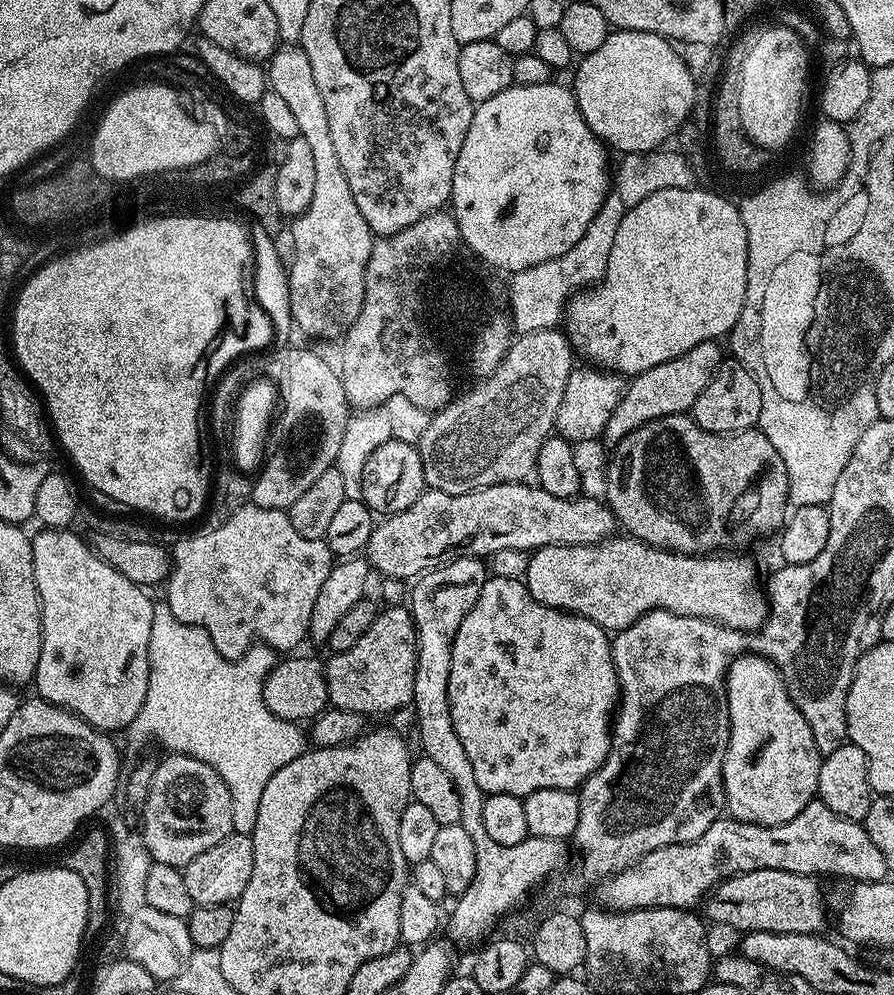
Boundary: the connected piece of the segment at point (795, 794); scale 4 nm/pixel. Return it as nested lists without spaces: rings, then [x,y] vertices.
[[[745,654],[738,656],[728,667],[728,721],[730,738],[722,766],[724,779],[724,807],[733,820],[758,826],[778,826],[798,818],[810,801],[818,796],[818,774],[822,754],[816,745],[810,722],[800,713],[797,701],[790,691],[781,669],[765,656]]]

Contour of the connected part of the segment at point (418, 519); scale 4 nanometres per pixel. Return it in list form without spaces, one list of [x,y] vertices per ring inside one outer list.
[[[517,482],[515,484],[495,484],[494,486],[486,486],[482,490],[474,490],[466,494],[446,494],[445,492],[434,492],[426,490],[418,498],[418,502],[414,502],[414,506],[406,506],[406,510],[402,510],[393,516],[385,516],[373,527],[370,534],[370,542],[366,549],[366,559],[373,569],[380,571],[381,577],[397,577],[397,578],[415,578],[428,571],[429,568],[436,568],[440,564],[447,564],[449,560],[457,560],[459,556],[475,556],[477,558],[490,558],[498,550],[522,550],[528,552],[537,548],[544,548],[547,544],[597,544],[603,540],[607,540],[618,532],[616,523],[616,515],[612,513],[607,503],[591,500],[587,494],[581,494],[572,497],[571,500],[566,498],[554,498],[554,494],[546,494],[546,490],[542,490],[532,482]]]

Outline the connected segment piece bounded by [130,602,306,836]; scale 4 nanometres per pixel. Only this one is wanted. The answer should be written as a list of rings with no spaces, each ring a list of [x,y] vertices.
[[[160,602],[154,607],[154,626],[150,630],[148,647],[146,702],[142,702],[142,710],[138,710],[130,732],[136,735],[140,744],[148,744],[153,740],[168,748],[164,750],[169,753],[198,758],[198,762],[206,762],[206,766],[213,768],[230,790],[232,831],[243,836],[251,836],[254,822],[258,822],[258,802],[262,802],[262,790],[266,790],[266,782],[270,782],[270,778],[274,778],[274,774],[278,774],[286,762],[294,762],[294,758],[306,751],[306,736],[301,725],[270,714],[264,701],[264,683],[277,662],[276,649],[259,642],[248,648],[246,654],[237,660],[227,660],[218,654],[206,630],[178,622],[167,603]]]

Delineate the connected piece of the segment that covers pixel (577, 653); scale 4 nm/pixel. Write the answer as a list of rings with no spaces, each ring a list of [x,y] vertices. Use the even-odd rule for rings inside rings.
[[[489,575],[482,586],[482,594],[478,602],[474,602],[474,610],[462,618],[462,626],[458,626],[458,634],[454,638],[454,654],[450,662],[450,718],[454,722],[454,730],[458,730],[458,738],[462,738],[462,747],[470,758],[470,766],[474,766],[474,779],[487,795],[514,794],[518,797],[534,794],[539,788],[579,789],[606,762],[608,752],[612,748],[612,725],[614,713],[620,698],[620,683],[616,677],[616,667],[612,661],[612,642],[609,633],[581,616],[573,616],[571,612],[561,612],[558,608],[547,608],[529,594],[523,579],[511,580]]]

